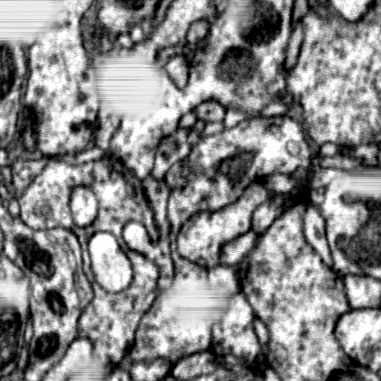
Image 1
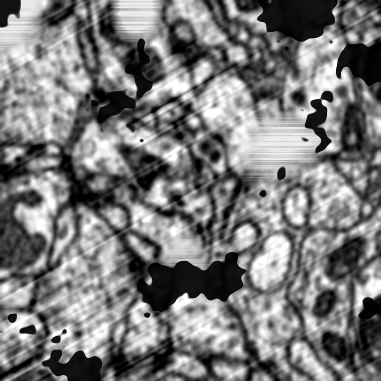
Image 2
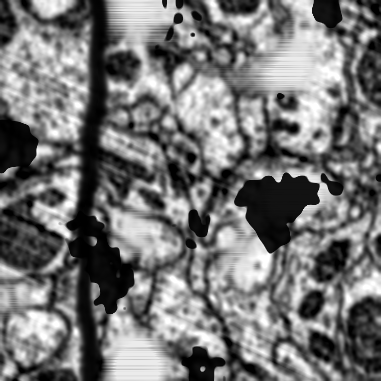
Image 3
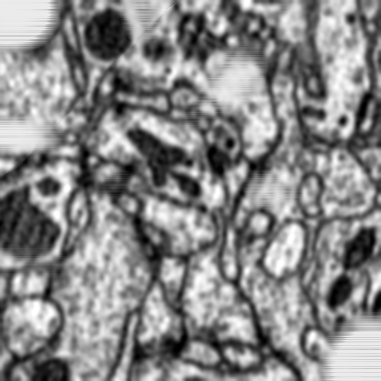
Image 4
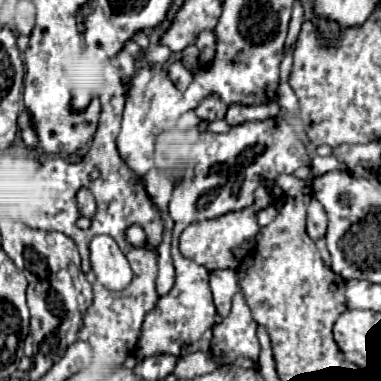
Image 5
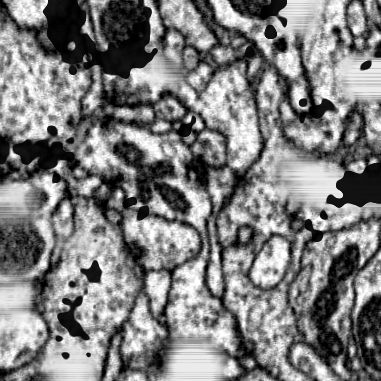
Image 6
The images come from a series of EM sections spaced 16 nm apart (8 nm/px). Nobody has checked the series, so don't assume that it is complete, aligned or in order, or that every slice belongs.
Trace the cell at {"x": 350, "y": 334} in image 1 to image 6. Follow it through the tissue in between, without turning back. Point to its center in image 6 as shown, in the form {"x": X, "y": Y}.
{"x": 14, "y": 340}

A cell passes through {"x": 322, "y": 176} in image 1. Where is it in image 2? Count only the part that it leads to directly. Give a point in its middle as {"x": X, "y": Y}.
{"x": 13, "y": 226}

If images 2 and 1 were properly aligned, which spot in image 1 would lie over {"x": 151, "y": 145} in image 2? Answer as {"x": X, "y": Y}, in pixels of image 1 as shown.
{"x": 229, "y": 145}

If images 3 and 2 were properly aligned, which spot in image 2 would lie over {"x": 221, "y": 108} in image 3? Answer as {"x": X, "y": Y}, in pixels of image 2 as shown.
{"x": 242, "y": 106}

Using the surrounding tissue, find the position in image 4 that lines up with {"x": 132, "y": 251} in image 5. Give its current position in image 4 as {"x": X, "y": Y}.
{"x": 262, "y": 238}

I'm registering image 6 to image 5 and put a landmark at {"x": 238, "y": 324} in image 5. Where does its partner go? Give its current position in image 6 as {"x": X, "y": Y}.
{"x": 142, "y": 324}

